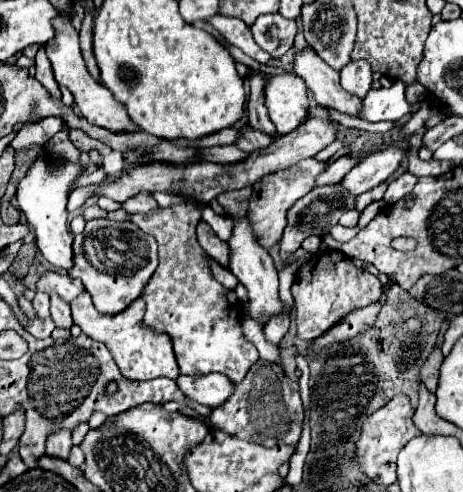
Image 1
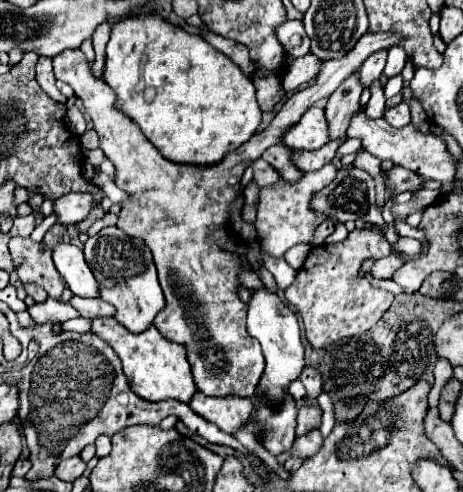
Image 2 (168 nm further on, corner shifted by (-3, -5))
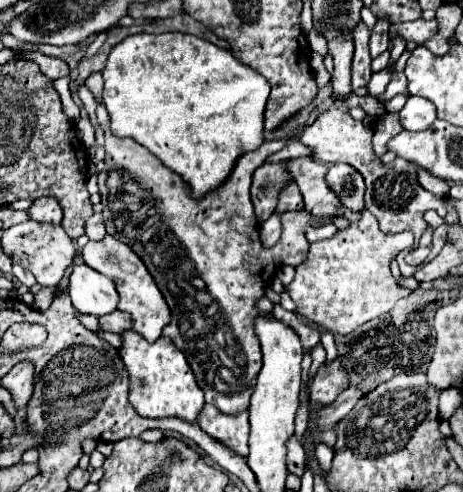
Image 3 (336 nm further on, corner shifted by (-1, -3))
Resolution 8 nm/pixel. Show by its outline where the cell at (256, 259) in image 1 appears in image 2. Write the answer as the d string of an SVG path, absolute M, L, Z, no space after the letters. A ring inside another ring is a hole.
M254 290L252 300L248 304L248 334L262 344L262 352L266 358L266 368L260 378L256 396L264 400L264 404L272 410L282 404L286 398L290 382L298 380L304 370L304 346L300 340L300 328L296 314L270 290Z

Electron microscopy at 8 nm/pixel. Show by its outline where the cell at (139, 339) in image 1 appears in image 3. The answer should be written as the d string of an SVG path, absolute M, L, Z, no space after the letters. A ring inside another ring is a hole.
M122 332L122 346L118 354L130 376L130 404L140 412L140 416L164 418L178 416L190 422L196 422L196 412L200 412L204 404L204 392L196 384L194 374L184 360L184 354L172 344L172 340L160 336L156 342L146 342L136 332Z

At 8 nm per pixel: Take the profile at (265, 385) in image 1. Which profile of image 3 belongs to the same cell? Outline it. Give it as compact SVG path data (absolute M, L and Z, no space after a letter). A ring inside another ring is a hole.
M290 436L288 442L286 442L286 450L288 450L288 470L294 472L296 476L302 476L302 470L304 470L304 462L306 462L306 454L304 454L304 448L298 440L298 436Z

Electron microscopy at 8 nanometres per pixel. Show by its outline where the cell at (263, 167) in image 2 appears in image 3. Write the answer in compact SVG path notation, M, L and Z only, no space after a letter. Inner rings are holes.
M294 182L286 184L278 196L278 214L280 212L286 212L286 210L300 210L304 206L302 202L302 196L300 196L300 190L296 188Z

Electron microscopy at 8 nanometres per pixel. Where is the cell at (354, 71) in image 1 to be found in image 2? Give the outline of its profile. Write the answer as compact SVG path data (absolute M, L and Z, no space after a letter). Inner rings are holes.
M378 50L378 52L370 54L370 58L366 58L366 62L360 66L358 72L360 72L360 80L362 80L364 88L368 88L370 82L380 78L384 64L386 64L386 54L388 54L388 50Z

